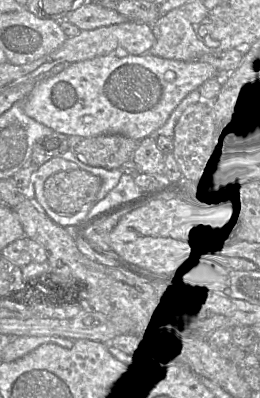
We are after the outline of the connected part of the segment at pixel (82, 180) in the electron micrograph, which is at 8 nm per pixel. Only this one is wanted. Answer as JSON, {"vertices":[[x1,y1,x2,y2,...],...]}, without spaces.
{"vertices":[[77,168,49,176,44,183,44,193,53,210,72,216,97,197,101,185,99,176]]}

